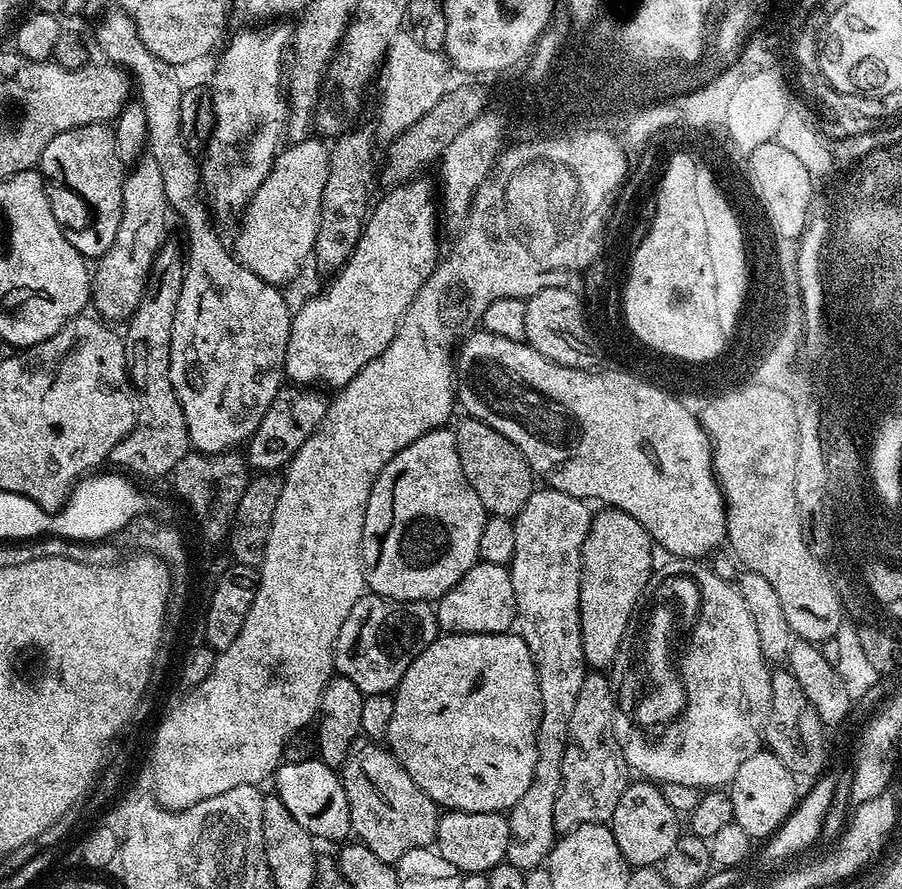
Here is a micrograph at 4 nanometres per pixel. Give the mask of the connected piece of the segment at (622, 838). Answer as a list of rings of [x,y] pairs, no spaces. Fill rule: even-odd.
[[[648,778],[633,779],[626,786],[622,798],[618,798],[618,806],[614,806],[614,814],[610,827],[614,834],[614,842],[618,842],[618,850],[622,850],[622,858],[633,869],[651,868],[659,865],[670,854],[674,842],[682,834],[681,817],[666,802],[663,787]]]

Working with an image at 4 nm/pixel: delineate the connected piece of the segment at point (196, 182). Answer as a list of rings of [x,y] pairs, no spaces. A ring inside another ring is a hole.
[[[112,6],[101,16],[104,17],[96,28],[96,44],[108,55],[105,57],[111,63],[127,69],[134,81],[135,91],[136,88],[140,91],[138,102],[142,110],[146,110],[148,127],[147,151],[158,162],[169,209],[175,215],[177,212],[184,219],[184,228],[188,231],[182,290],[178,294],[178,302],[174,310],[174,326],[170,330],[170,382],[186,414],[191,447],[195,451],[210,456],[217,455],[219,452],[231,452],[239,449],[252,437],[254,430],[262,422],[266,410],[270,410],[270,402],[274,402],[278,390],[285,383],[284,359],[288,356],[292,312],[284,301],[283,294],[280,293],[283,291],[275,284],[267,284],[261,276],[251,272],[229,249],[227,252],[216,234],[217,225],[202,195],[197,157],[192,157],[191,150],[184,145],[186,136],[180,123],[182,122],[182,98],[186,88],[185,85],[180,85],[178,68],[160,61],[142,44],[133,17],[127,11],[124,13],[122,9]]]

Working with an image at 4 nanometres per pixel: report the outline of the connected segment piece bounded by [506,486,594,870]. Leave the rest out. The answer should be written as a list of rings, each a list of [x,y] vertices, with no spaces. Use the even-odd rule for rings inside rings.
[[[547,486],[537,487],[530,494],[530,498],[526,502],[526,506],[522,506],[522,510],[514,518],[516,529],[514,530],[514,558],[510,565],[512,574],[512,585],[514,586],[514,598],[516,599],[516,623],[515,631],[526,642],[526,646],[530,646],[530,654],[534,658],[534,666],[538,674],[538,690],[542,698],[542,718],[538,726],[538,734],[536,735],[536,749],[538,750],[538,758],[534,766],[534,778],[530,782],[526,794],[522,794],[522,798],[518,798],[518,802],[507,813],[508,825],[510,826],[510,846],[508,847],[507,863],[518,866],[525,870],[541,867],[547,861],[548,856],[552,853],[552,846],[558,839],[558,833],[554,826],[554,802],[558,798],[558,790],[562,782],[562,758],[566,750],[566,742],[568,741],[568,731],[570,730],[570,718],[574,718],[574,702],[578,702],[578,690],[582,690],[582,682],[586,675],[586,665],[584,663],[584,651],[582,650],[582,638],[580,637],[580,551],[586,542],[586,534],[592,525],[593,509],[585,501],[574,498],[570,494],[562,494],[558,490]]]

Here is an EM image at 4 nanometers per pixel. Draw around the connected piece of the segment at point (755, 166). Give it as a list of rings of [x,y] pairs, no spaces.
[[[758,144],[756,149],[749,156],[749,170],[747,180],[756,191],[759,198],[759,205],[764,206],[764,216],[768,219],[769,229],[771,233],[780,233],[785,239],[800,239],[804,232],[804,228],[808,225],[808,179],[805,175],[807,168],[802,166],[802,162],[794,154],[790,154],[790,150],[786,150],[786,146],[772,146]]]

